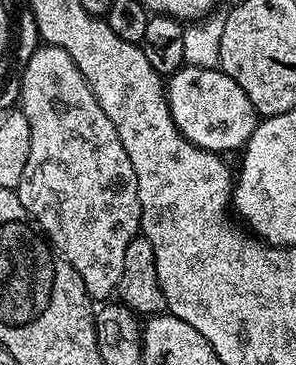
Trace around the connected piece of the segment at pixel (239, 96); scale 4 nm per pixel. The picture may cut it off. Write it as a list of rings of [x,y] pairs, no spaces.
[[[183,64],[166,81],[170,115],[178,131],[190,143],[212,153],[228,155],[231,149],[243,150],[257,127],[258,114],[246,99],[246,91],[218,67],[194,67]]]

